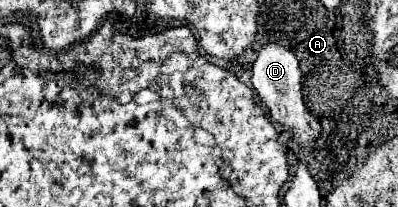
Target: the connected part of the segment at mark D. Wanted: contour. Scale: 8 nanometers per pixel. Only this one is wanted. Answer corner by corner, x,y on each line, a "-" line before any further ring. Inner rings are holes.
269,36
269,40
257,52
251,82
253,82
253,88
257,90
261,102
269,108
271,120
281,124
281,126
287,126
285,130
293,132
293,140
297,144
313,148
313,144
315,144
315,140
317,140
317,136
321,132
321,126
319,126
319,120
313,118
311,112
303,104
301,70
299,70
299,60
295,58
295,54
287,46
279,44
277,40
273,40

